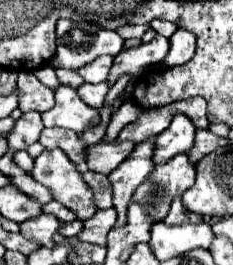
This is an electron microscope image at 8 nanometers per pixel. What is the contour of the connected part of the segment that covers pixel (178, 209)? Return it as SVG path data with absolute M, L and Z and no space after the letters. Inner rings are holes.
M176 197L176 199L172 201L170 213L168 213L168 217L164 219L164 223L166 223L166 225L182 225L182 223L198 225L198 223L204 223L204 221L202 221L202 217L200 217L200 215L186 211L186 207L182 205L182 201Z

